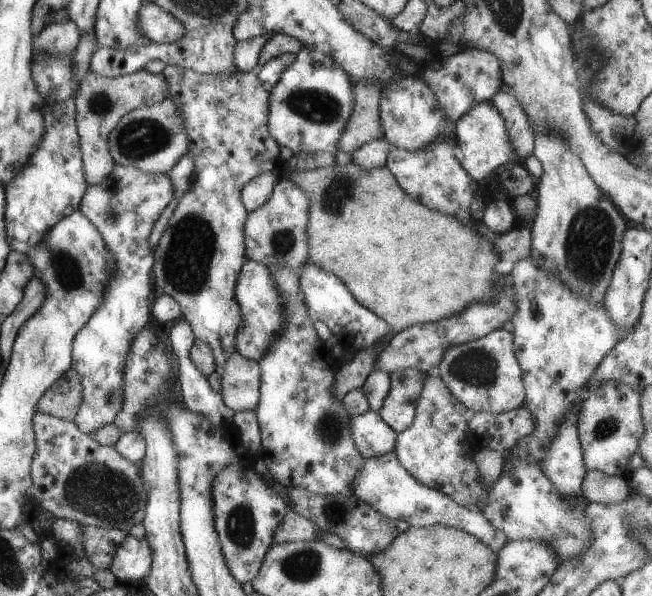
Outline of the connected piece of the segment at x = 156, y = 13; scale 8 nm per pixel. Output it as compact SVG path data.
M154 1L145 2L138 11L141 35L155 43L173 43L183 37L185 26L174 15L161 9Z

